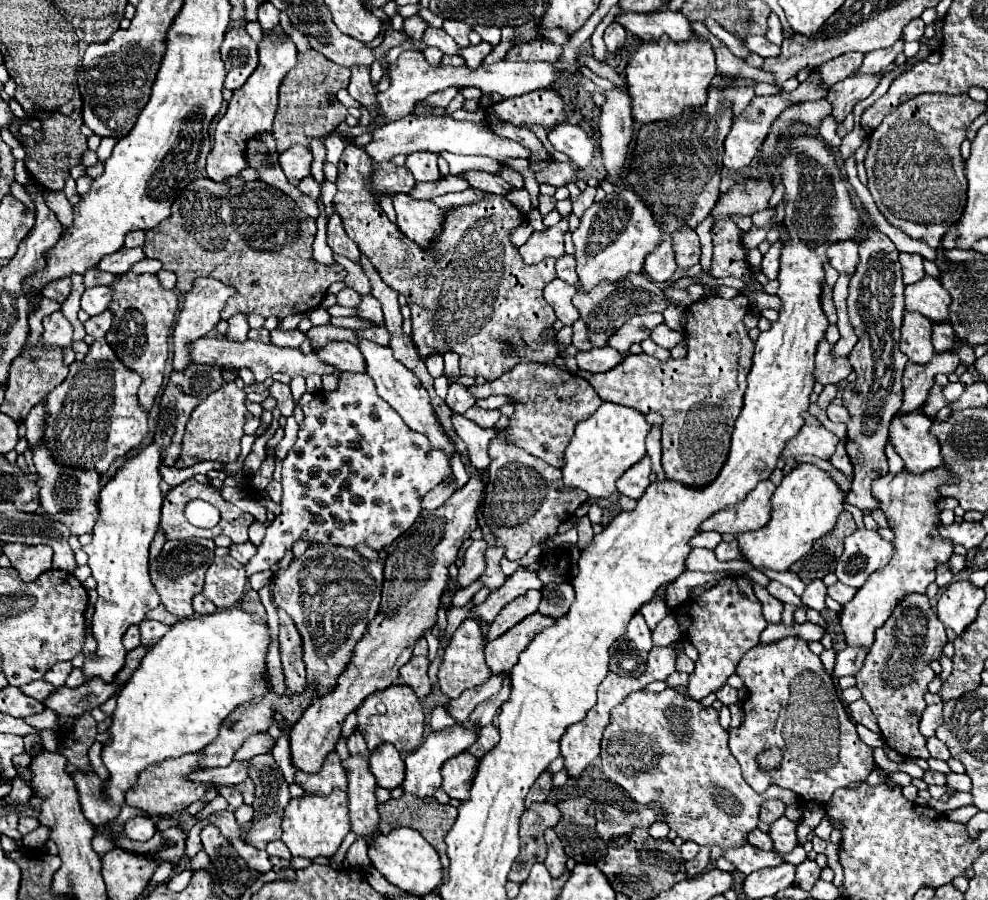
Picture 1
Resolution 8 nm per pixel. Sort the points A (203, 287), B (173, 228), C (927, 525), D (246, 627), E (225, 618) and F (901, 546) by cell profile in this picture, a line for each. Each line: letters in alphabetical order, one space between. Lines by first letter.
A
B
C F
D E

